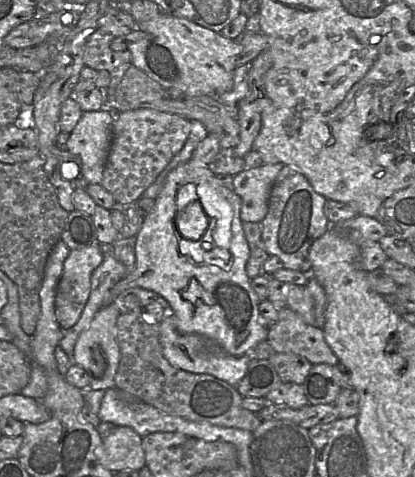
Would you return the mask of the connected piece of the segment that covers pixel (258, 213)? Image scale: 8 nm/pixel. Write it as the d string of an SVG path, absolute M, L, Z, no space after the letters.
M263 164L244 169L233 177L233 191L241 199L242 222L261 223L268 212L269 196L273 183L284 164Z

